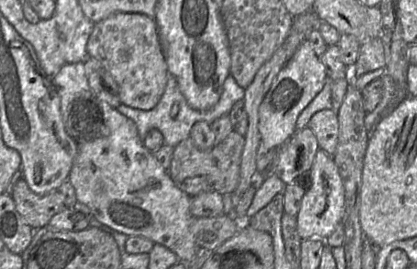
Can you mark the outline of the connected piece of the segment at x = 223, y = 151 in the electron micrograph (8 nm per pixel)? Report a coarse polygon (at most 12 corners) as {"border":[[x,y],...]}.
{"border":[[232,131],[201,151],[187,138],[174,147],[173,181],[206,177],[232,195],[245,137]]}

